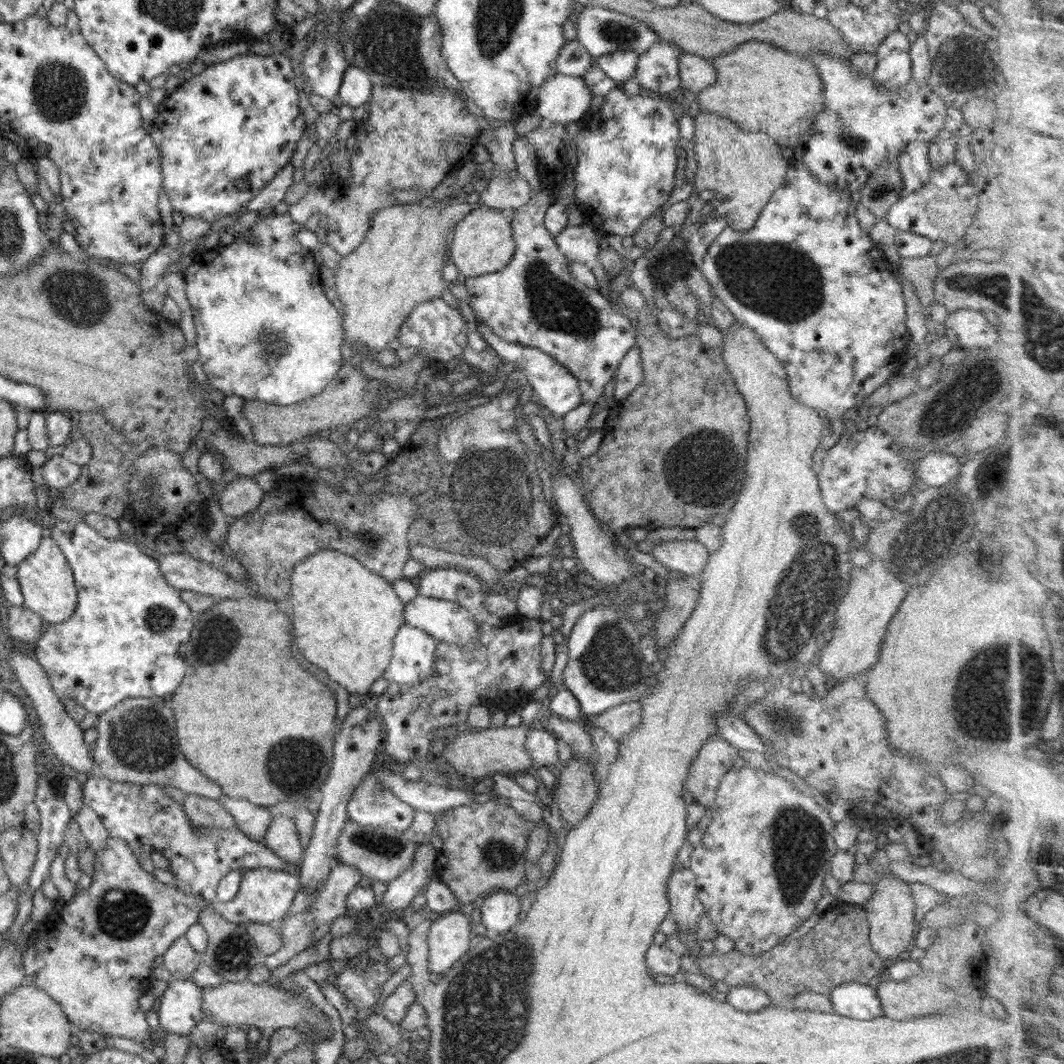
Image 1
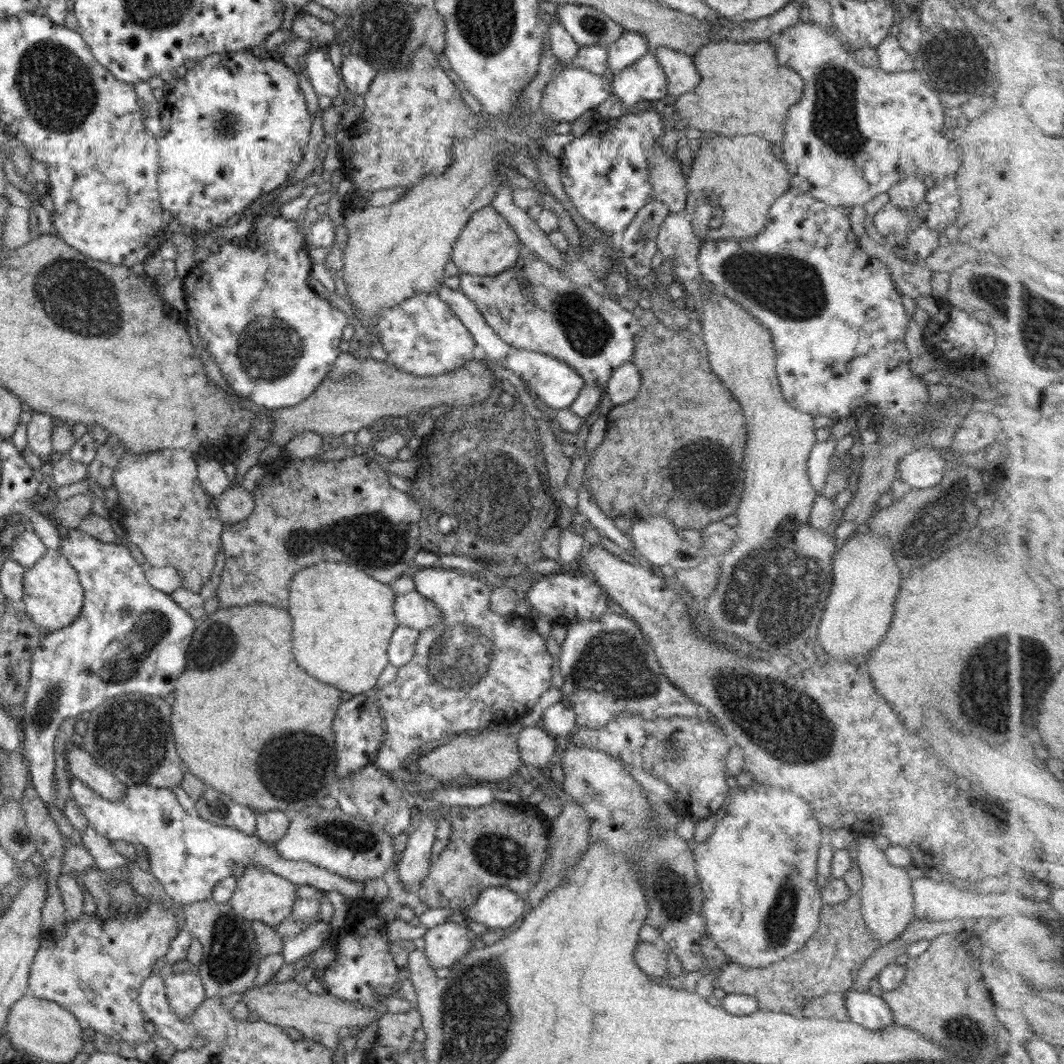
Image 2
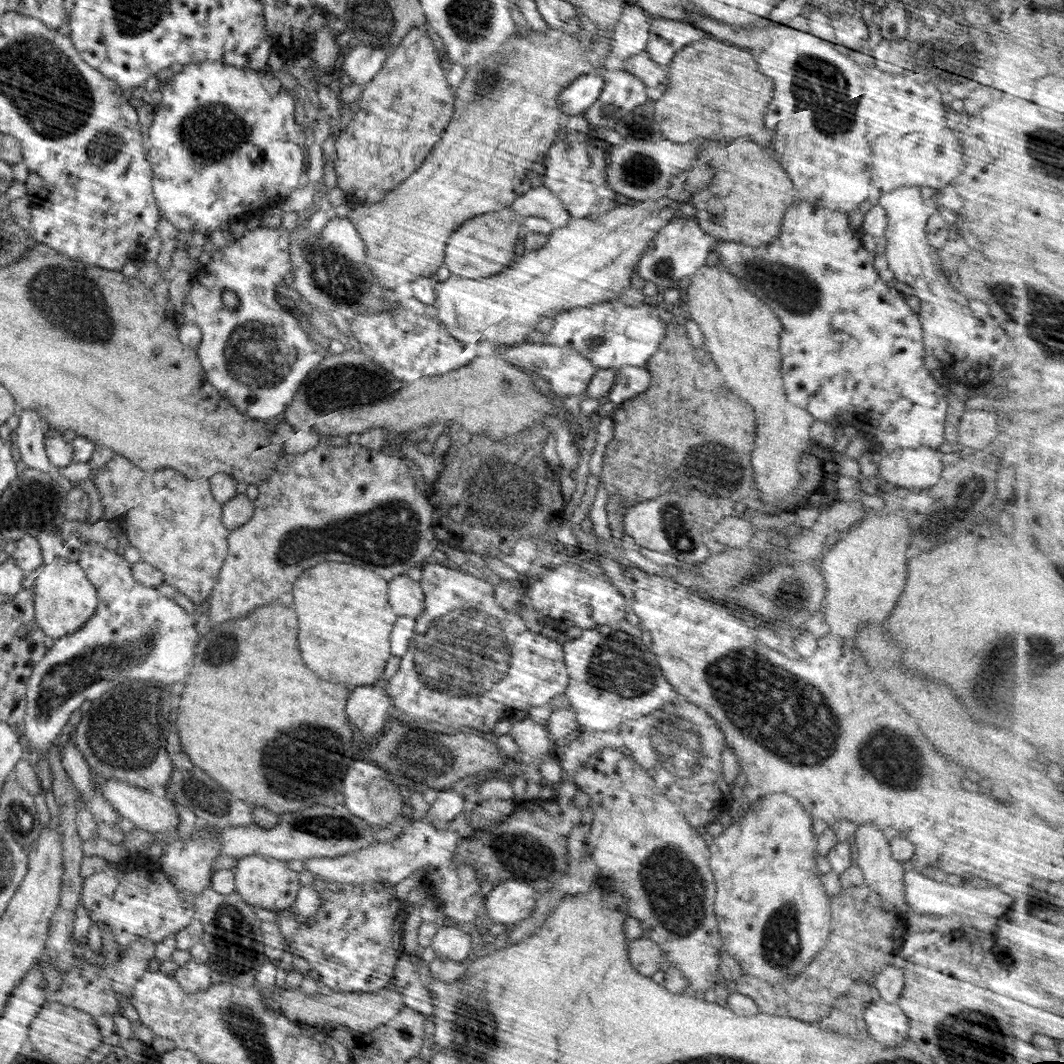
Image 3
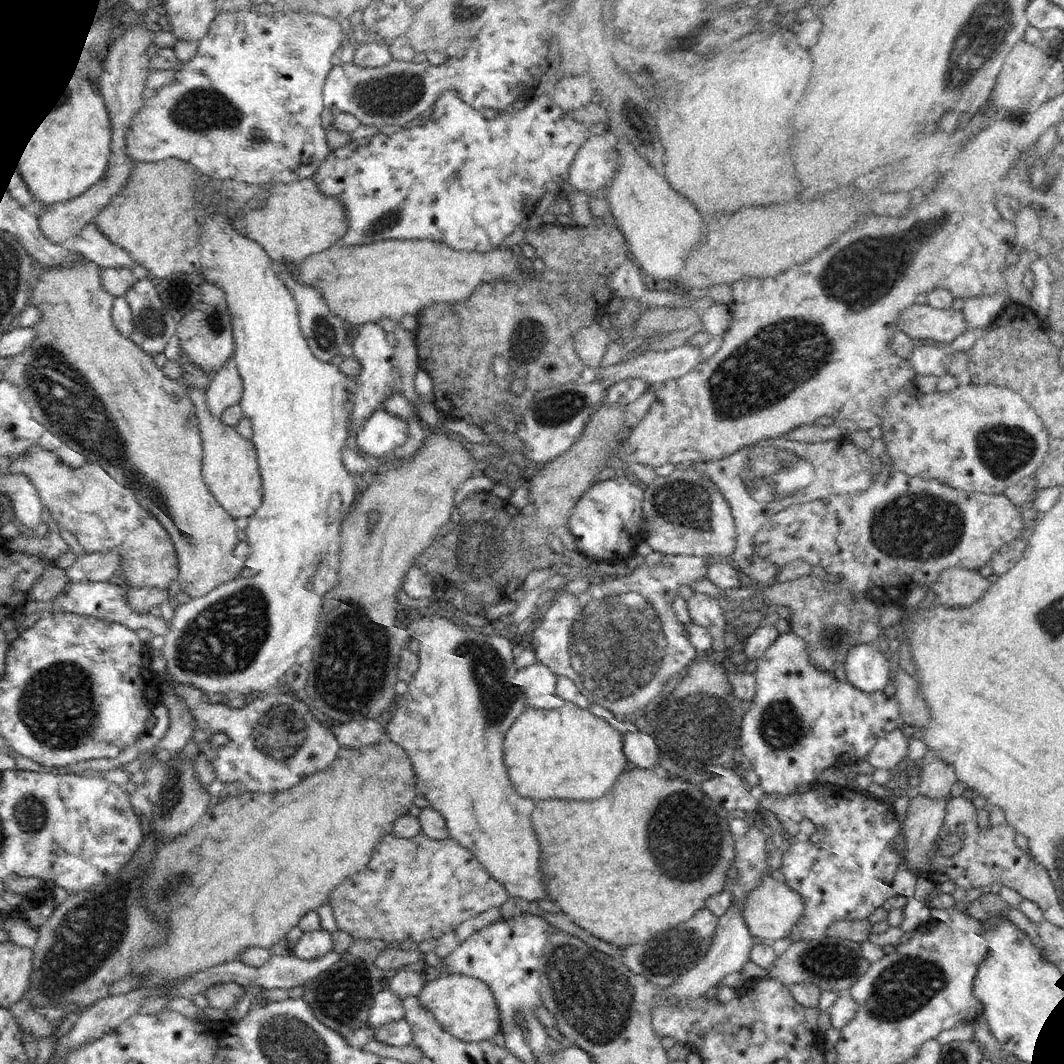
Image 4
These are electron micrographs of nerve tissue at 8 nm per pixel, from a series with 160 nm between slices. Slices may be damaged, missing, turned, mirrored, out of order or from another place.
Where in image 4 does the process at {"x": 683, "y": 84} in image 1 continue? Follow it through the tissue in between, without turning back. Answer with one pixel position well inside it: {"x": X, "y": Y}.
{"x": 117, "y": 281}

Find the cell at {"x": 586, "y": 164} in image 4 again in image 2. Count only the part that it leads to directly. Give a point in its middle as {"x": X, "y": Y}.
{"x": 924, "y": 469}

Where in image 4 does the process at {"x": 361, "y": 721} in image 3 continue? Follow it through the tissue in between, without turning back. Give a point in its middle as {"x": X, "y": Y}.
{"x": 639, "y": 747}

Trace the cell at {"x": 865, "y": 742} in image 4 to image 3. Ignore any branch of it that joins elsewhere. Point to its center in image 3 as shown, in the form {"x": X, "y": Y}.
{"x": 427, "y": 847}

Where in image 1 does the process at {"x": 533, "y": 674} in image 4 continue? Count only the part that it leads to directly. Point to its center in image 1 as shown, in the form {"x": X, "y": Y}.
{"x": 445, "y": 620}

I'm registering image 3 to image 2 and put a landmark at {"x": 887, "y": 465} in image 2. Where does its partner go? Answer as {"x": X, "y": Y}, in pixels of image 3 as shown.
{"x": 894, "y": 461}

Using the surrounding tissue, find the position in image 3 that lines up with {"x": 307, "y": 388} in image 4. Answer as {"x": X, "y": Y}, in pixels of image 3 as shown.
{"x": 599, "y": 277}

